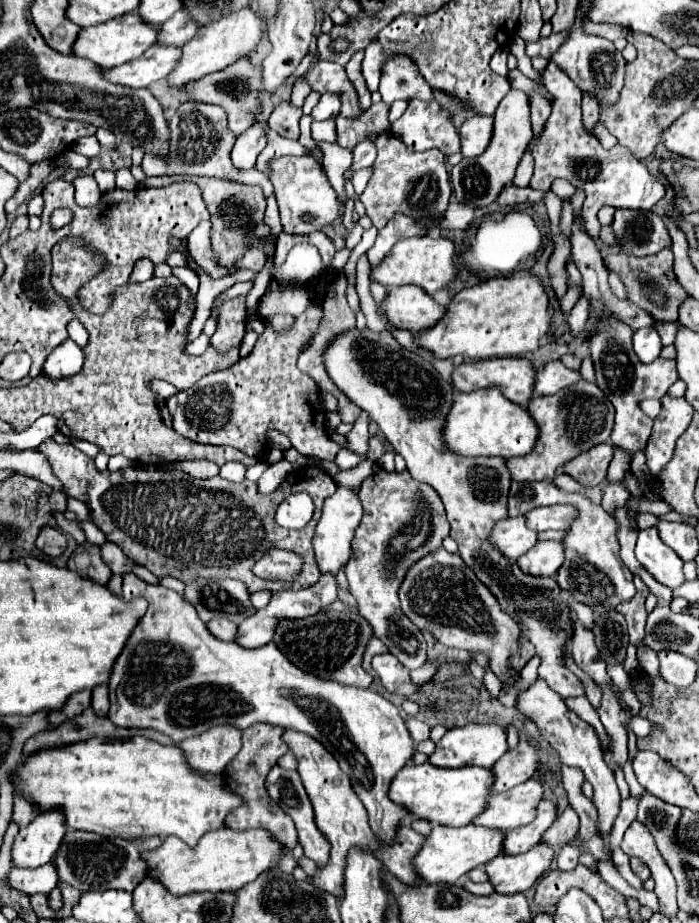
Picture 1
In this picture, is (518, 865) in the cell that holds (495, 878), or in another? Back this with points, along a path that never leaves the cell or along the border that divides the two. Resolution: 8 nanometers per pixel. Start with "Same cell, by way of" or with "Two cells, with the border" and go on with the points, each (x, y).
Same cell, by way of (507, 876)

